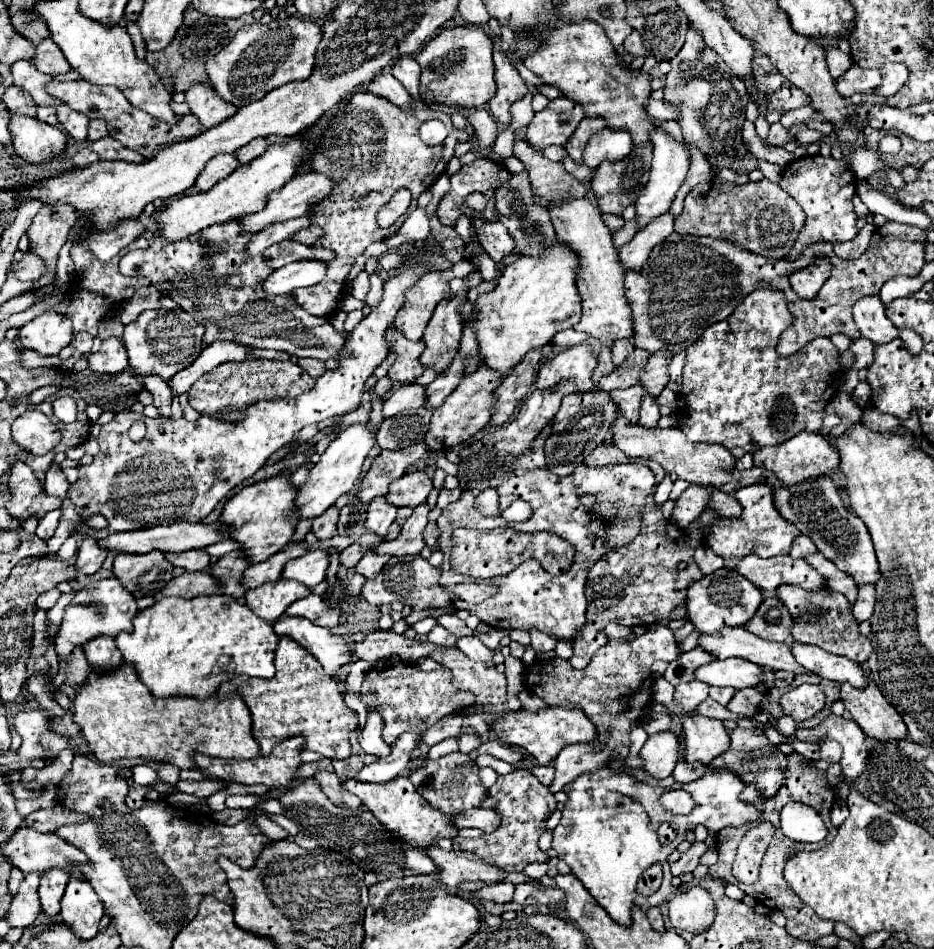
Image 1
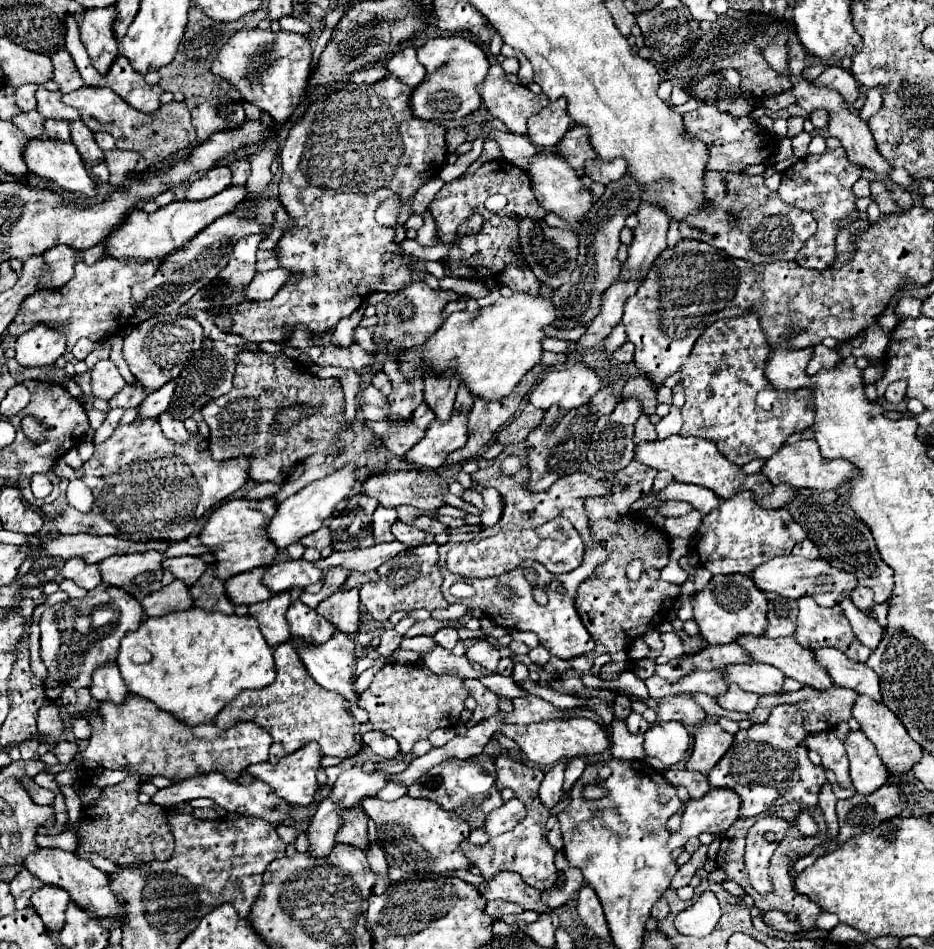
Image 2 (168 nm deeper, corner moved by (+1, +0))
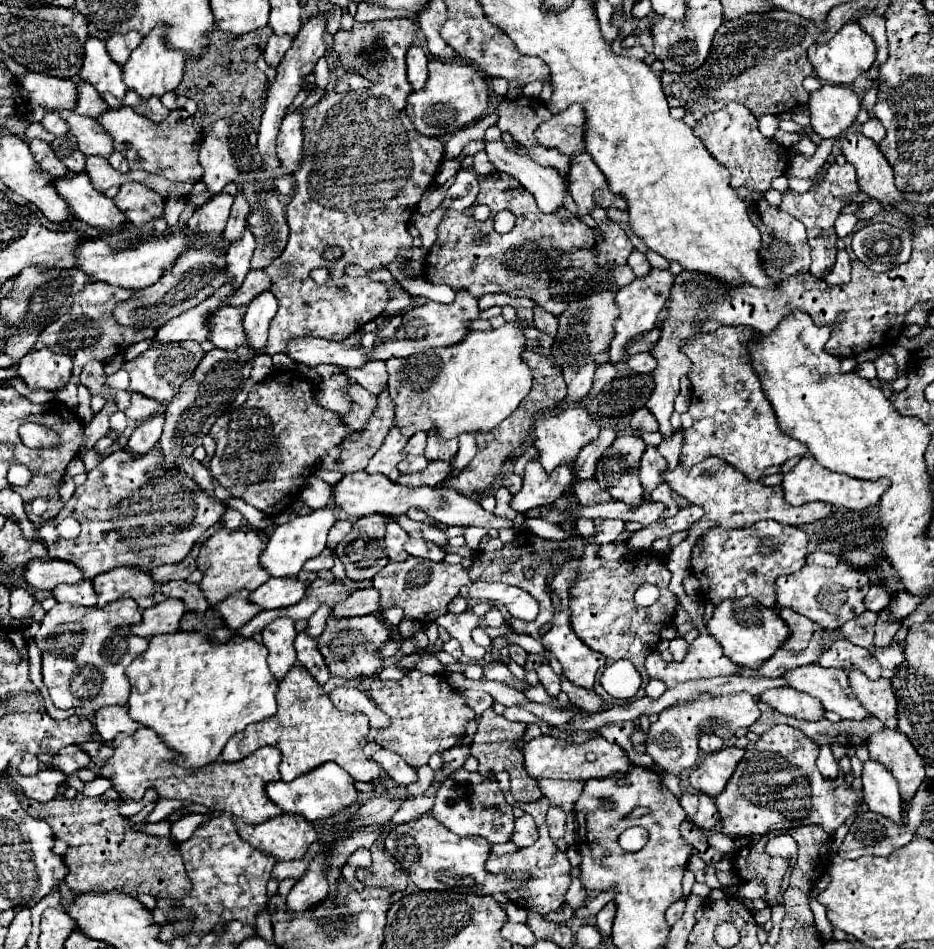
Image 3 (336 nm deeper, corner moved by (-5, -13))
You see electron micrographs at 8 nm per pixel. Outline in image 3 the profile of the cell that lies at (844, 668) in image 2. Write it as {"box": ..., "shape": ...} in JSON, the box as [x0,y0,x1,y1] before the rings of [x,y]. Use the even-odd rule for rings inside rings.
{"box":[848,670,896,728],"shape":[[[848,670],[848,682],[854,690],[858,702],[876,718],[880,718],[886,726],[896,728],[896,698],[892,692],[890,680],[878,678],[868,680],[860,670]]]}

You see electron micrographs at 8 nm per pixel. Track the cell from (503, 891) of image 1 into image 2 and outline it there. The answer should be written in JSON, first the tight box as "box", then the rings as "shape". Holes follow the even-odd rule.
{"box":[486,901,524,919],"shape":[[[488,901],[488,905],[486,905],[486,913],[492,919],[500,919],[506,913],[522,913],[522,911],[524,909],[520,909],[520,905],[512,905],[508,901]]]}

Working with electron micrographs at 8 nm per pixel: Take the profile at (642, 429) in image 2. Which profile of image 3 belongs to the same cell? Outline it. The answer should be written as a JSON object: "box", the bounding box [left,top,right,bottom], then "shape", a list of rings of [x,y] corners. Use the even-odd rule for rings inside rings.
{"box":[638,446,668,494],"shape":[[[648,446],[640,460],[640,468],[638,468],[640,482],[648,494],[662,482],[662,472],[666,468],[668,468],[668,464],[662,458],[662,454],[656,450],[656,446]]]}

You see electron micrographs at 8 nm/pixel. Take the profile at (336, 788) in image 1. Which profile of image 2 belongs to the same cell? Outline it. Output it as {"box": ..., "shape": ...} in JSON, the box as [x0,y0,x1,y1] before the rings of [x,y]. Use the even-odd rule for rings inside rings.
{"box":[336,807,370,851],"shape":[[[358,807],[352,809],[352,813],[344,813],[344,829],[340,829],[340,833],[336,835],[336,841],[354,845],[354,847],[366,851],[370,845],[366,823],[368,823],[368,817]]]}

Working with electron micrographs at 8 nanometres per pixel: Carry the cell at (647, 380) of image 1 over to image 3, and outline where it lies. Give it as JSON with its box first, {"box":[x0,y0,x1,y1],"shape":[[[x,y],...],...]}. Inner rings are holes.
{"box":[630,408,658,432],"shape":[[[638,408],[632,416],[630,416],[630,426],[634,430],[648,430],[648,432],[656,432],[658,430],[658,422],[654,418],[654,414],[648,408]]]}

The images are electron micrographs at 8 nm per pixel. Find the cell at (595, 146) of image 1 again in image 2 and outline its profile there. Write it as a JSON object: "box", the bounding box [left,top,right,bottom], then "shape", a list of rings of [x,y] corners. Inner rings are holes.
{"box":[586,159,626,185],"shape":[[[616,159],[616,161],[596,161],[596,163],[586,163],[586,175],[592,181],[598,181],[602,185],[608,185],[612,181],[618,181],[624,177],[626,173],[626,163],[624,159]]]}

